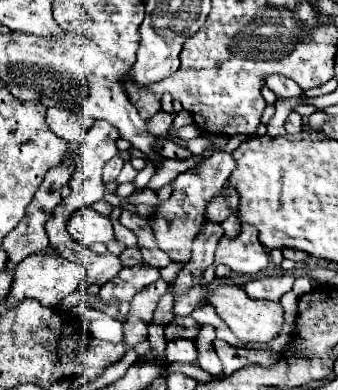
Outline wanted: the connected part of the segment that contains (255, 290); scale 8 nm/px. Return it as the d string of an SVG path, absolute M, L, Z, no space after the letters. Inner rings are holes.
M284 274L284 276L264 276L264 278L256 278L244 284L244 290L248 292L248 296L252 300L272 300L278 302L282 294L290 292L294 284L292 274Z

